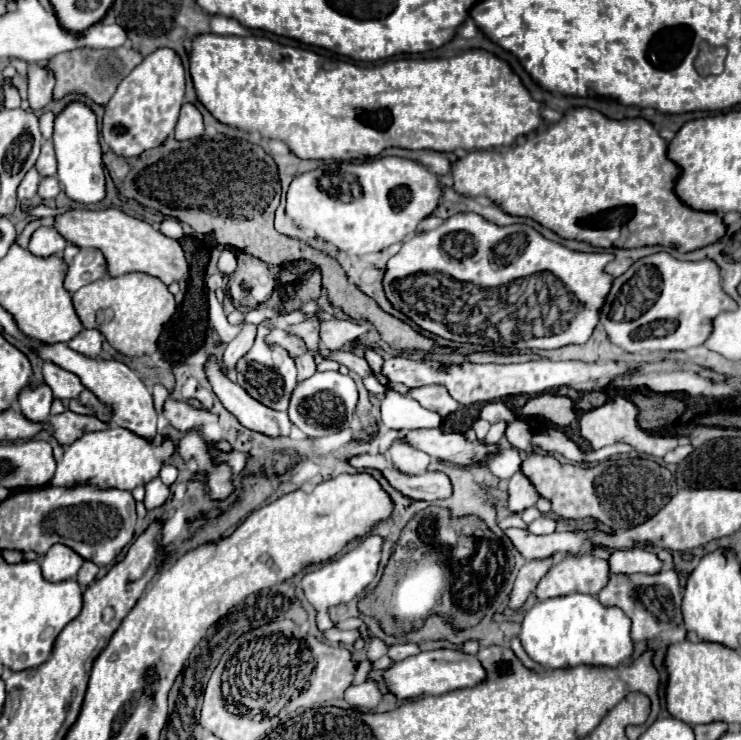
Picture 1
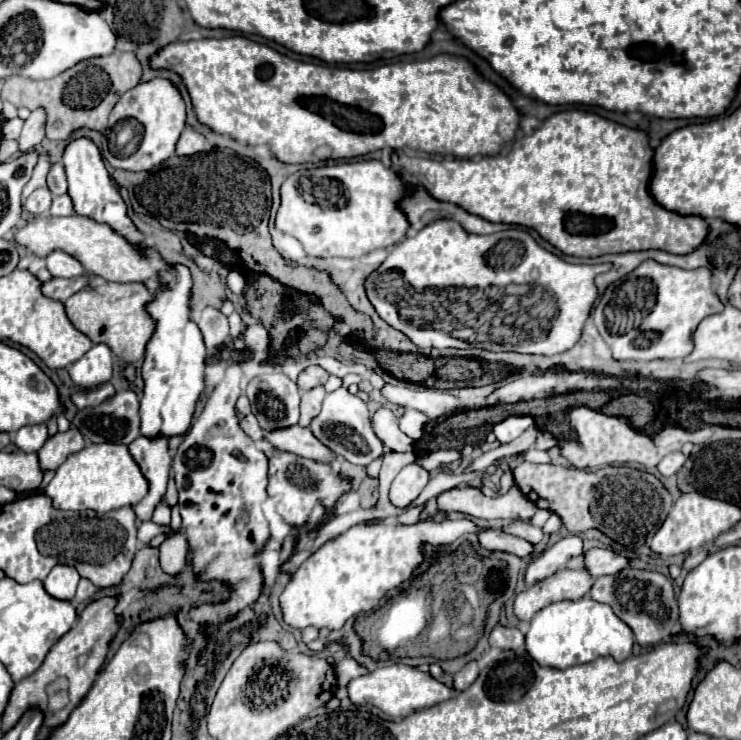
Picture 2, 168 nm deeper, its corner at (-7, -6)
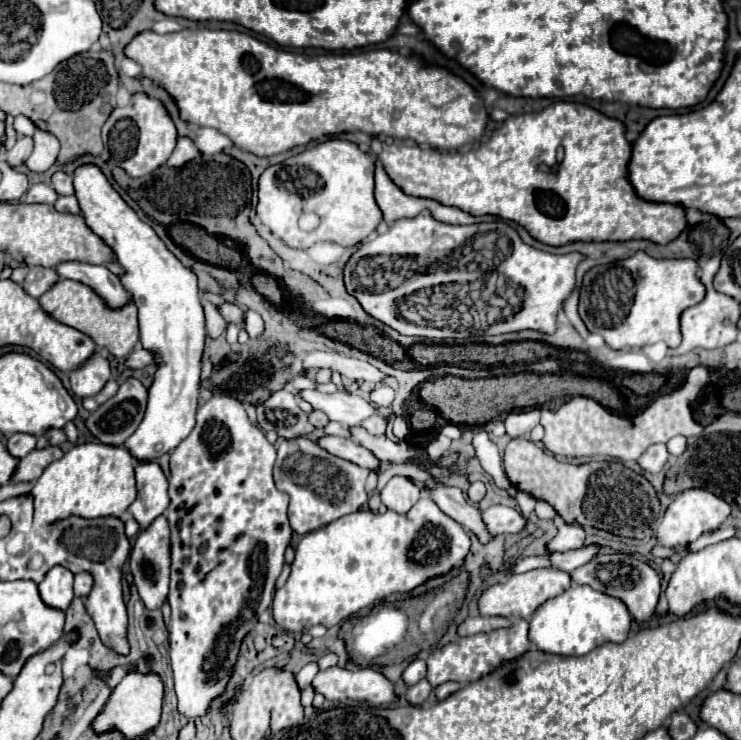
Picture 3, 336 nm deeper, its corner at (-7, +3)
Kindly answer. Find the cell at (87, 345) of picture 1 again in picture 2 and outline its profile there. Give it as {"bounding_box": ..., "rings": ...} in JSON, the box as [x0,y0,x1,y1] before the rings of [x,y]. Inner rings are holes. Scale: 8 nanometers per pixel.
{"bounding_box":[69,344,111,390],"rings":[[[95,344],[83,358],[69,368],[69,376],[79,390],[91,390],[111,380],[111,350],[105,344]]]}

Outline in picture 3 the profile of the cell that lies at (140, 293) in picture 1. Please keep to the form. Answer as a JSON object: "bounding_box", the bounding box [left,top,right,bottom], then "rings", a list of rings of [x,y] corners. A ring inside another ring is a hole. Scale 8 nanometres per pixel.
{"bounding_box":[39,279,137,359],"rings":[[[61,279],[43,297],[39,297],[39,303],[51,317],[55,317],[57,321],[61,321],[69,327],[83,331],[97,343],[97,347],[107,349],[111,355],[115,355],[119,359],[127,357],[127,353],[131,353],[131,349],[135,349],[135,345],[137,345],[137,313],[135,313],[133,301],[129,301],[127,305],[123,305],[119,309],[111,309],[91,287],[87,287],[79,281]]]}

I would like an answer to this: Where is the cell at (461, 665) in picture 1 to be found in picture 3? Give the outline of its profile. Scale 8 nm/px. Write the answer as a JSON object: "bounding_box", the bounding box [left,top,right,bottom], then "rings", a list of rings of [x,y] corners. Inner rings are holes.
{"bounding_box":[313,667,399,705],"rings":[[[331,667],[327,671],[319,671],[313,679],[313,689],[331,701],[357,699],[373,705],[391,705],[399,701],[393,681],[373,667]]]}

